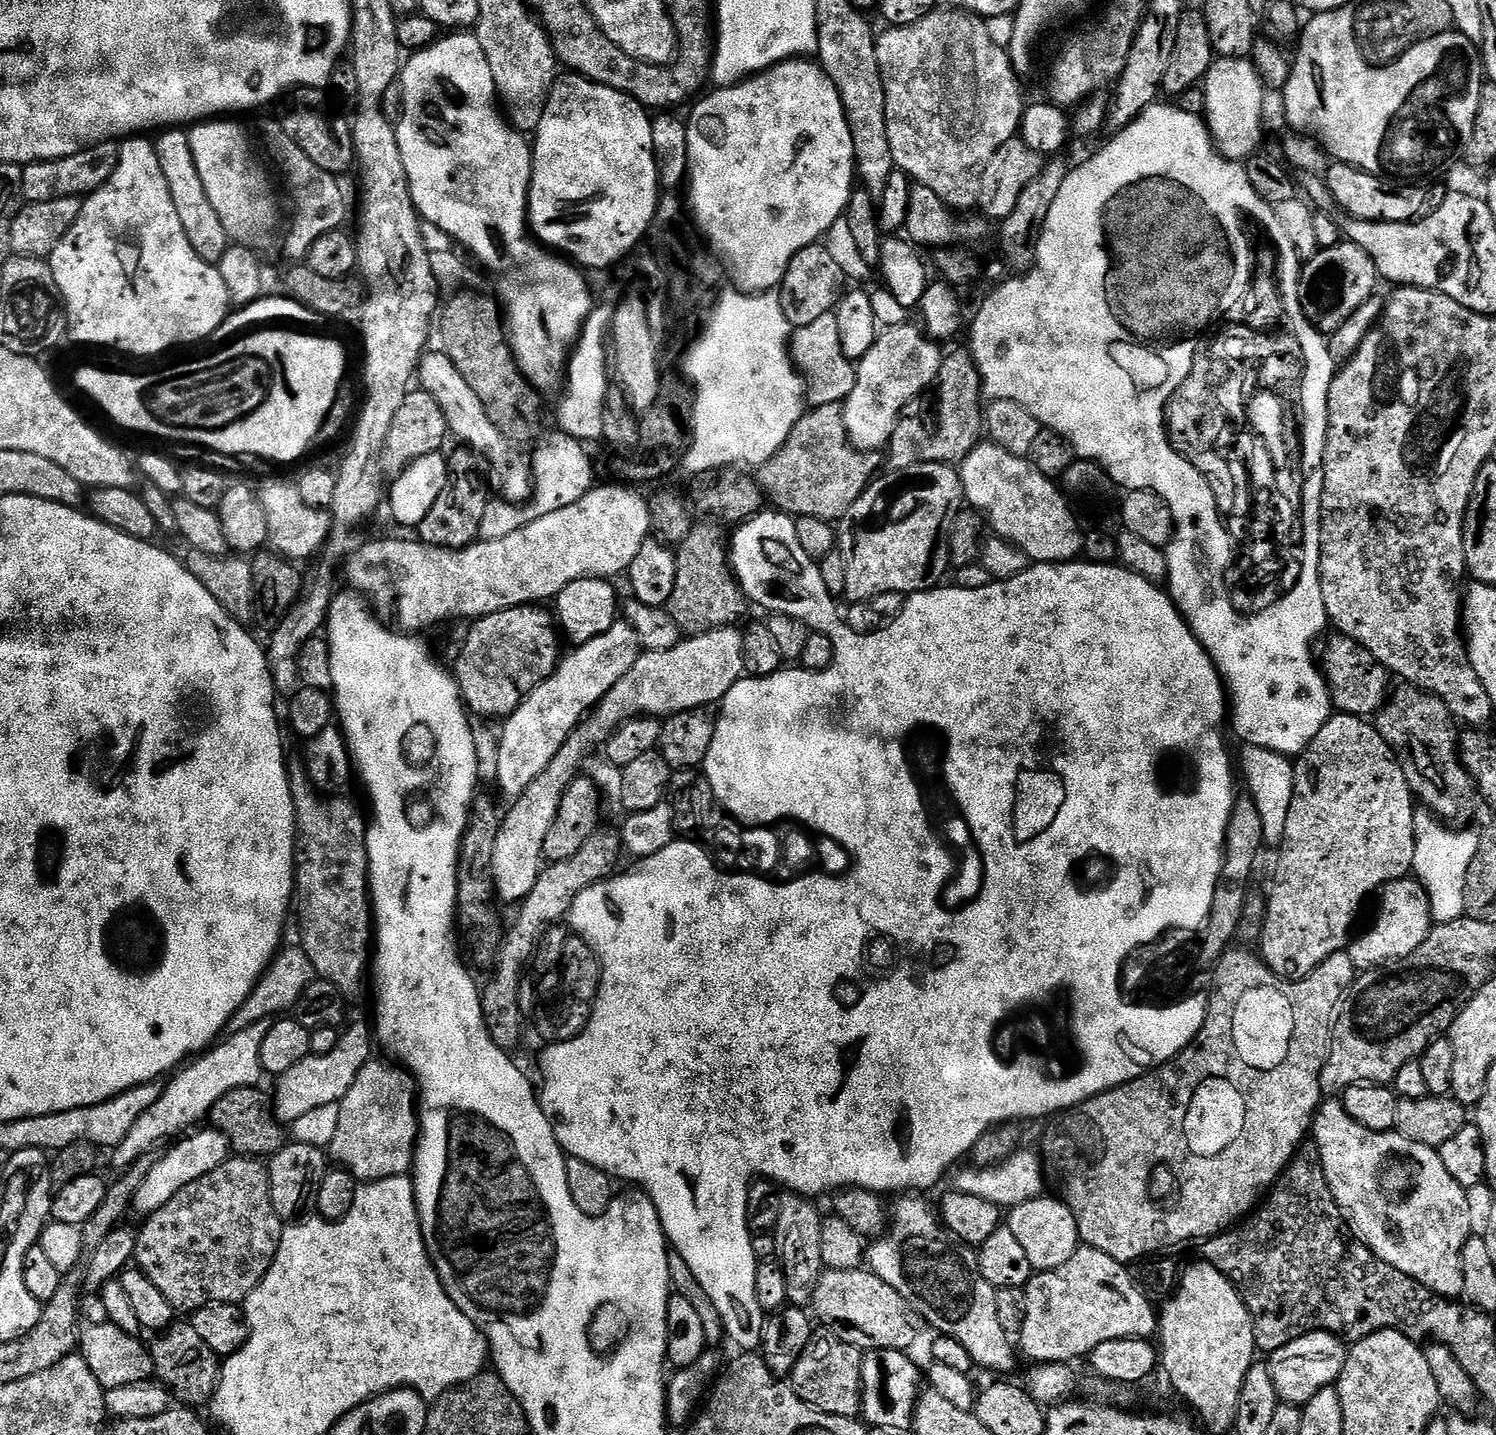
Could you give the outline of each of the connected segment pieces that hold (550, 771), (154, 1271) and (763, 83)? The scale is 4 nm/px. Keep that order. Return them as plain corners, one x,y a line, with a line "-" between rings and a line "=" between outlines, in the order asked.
736,626
715,628
689,635
670,650
641,651
634,666
614,682
611,690
572,731
570,738
566,738
562,750
554,754
554,762
550,762
550,766
546,766
546,770
542,770
527,790
511,803
512,809
503,813
498,842
494,846
496,895
501,901
515,905
534,890
534,882
545,863
546,834
550,834
550,826
554,826
554,818
558,818
558,806
562,806
564,792
570,782
581,775
584,759
596,747
597,751
607,744
627,720
638,716
667,718
686,710
719,705
724,695
745,675
744,635
=
233,1155
218,1170
210,1170
198,1182
178,1190
162,1210
153,1212
143,1223
136,1237
135,1263
180,1314
197,1312
212,1302
239,1305
247,1300
276,1260
286,1227
272,1205
267,1167
259,1159
241,1155
=
793,58
775,64
766,72
750,76
741,80
739,84
730,88
716,88
712,93
701,95
691,105
692,113
686,116
688,125
688,179
686,181
686,200
690,205
690,216
700,227
700,232
705,236
707,247
715,252
722,261
723,267
732,275
732,280
737,289
746,292
764,292
778,286
784,280
786,270
798,254
806,246
823,241
828,232
848,211
848,203
854,191
856,175
856,159
854,158
854,138
850,138
850,126
842,106
842,98
824,73
819,63
808,58

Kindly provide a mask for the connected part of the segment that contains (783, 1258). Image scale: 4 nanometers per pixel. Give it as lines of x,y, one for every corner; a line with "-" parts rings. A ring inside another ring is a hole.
785,1195
782,1210
778,1210
778,1222
774,1229
777,1242
778,1263
786,1278
788,1304
808,1306
812,1302
812,1291
826,1270
822,1262
822,1212
815,1208
806,1196

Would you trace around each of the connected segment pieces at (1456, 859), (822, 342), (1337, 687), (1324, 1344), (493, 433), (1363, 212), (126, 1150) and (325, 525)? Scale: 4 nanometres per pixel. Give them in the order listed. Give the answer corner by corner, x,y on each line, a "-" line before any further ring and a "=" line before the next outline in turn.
1427,810
1417,811
1414,826
1416,845
1412,872
1415,879
1419,880
1420,885
1428,892
1432,919
1436,924
1459,920
1465,915
1466,874
1470,870
1470,862
1474,862
1474,854
1478,854
1480,832
1457,830
=
835,312
822,314
822,318
810,322
810,326
795,329
790,337
792,361
800,369
806,385
806,400
812,408
827,404
840,404
854,390
856,364
842,350
842,338
838,334
838,318
=
1332,634
1327,637
1328,645
1322,656
1322,671
1328,681
1328,691
1332,693
1332,707
1337,713
1345,716
1372,718
1390,699
1390,673
1366,646
1362,646
1354,638
=
1307,1332
1271,1353
1267,1365
1281,1401
1303,1406
1318,1394
1318,1390
1331,1388
1339,1381
1347,1357
1348,1348
1341,1337
1330,1332
=
443,350
427,351
420,359
417,368
419,387
430,395
442,406
446,416
449,433
466,442
471,451
475,452
487,466
486,479
495,495
505,502
523,504
533,496
533,479
531,467
527,457
518,452
517,447
506,439
498,430
486,408
479,400
478,394
470,387
470,382
463,378
461,371
453,364
448,353
=
1333,163
1326,172
1326,183
1335,203
1348,211
1349,217
1358,220
1389,220
1390,222
1413,221
1425,211
1428,196
1420,188
1411,188
1411,183
1397,182
1392,178
1375,176
1355,168
1353,164
=
260,1020
249,1028
233,1031
229,1040
221,1039
203,1054
197,1055
187,1066
181,1067
165,1083
162,1098
158,1098
158,1102
154,1102
154,1106
150,1106
150,1110
146,1110
146,1114
142,1114
142,1118
134,1122
126,1138
122,1138
120,1145
115,1148
117,1162
121,1166
133,1164
138,1156
149,1155
159,1140
164,1140
167,1136
176,1138
195,1129
199,1125
196,1123
209,1115
211,1108
224,1094
242,1087
259,1085
260,1076
262,1077
260,1051
262,1038
266,1038
268,1033
268,1025
268,1020
=
268,480
258,488
258,495
264,513
268,515
268,539
279,555
301,562
310,559
315,552
317,555
327,544
332,534
331,511
306,506
306,502
302,502
299,487
293,481
291,484
288,480

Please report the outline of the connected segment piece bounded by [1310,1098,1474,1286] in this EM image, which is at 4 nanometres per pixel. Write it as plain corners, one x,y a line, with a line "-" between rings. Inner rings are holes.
1336,1098
1325,1099
1317,1108
1310,1136
1319,1151
1332,1199
1340,1207
1347,1227
1360,1235
1359,1243
1363,1247
1369,1248
1382,1262
1399,1268
1407,1276
1413,1276
1421,1284
1436,1286
1440,1272
1462,1273
1460,1259
1468,1237
1474,1232
1472,1204
1468,1201
1470,1192
1450,1178
1450,1170
1442,1166
1437,1149
1422,1146
1422,1142
1414,1142
1395,1130
1368,1130
1366,1126
1354,1122
1343,1103

